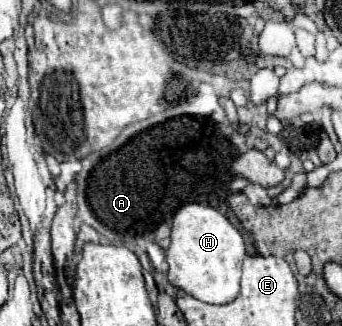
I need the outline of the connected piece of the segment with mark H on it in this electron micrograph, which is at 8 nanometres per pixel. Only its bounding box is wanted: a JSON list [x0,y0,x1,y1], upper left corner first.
[165,202,245,304]

